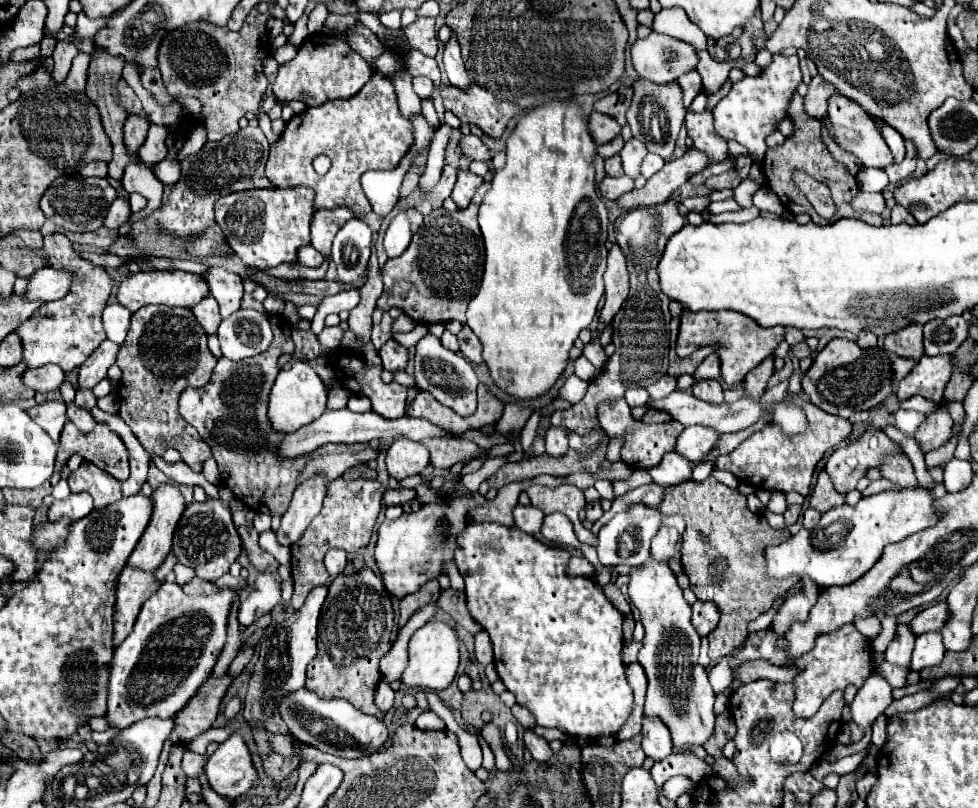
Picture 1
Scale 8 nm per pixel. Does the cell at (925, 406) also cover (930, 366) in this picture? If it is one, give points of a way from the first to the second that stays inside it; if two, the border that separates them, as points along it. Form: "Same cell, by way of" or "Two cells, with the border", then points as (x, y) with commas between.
Two cells, with the border (900, 402), (915, 395), (922, 395), (922, 397), (938, 404)

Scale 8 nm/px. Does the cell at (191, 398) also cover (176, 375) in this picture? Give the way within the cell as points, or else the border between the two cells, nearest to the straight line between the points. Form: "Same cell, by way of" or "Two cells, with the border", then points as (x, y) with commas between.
Two cells, with the border (212, 456), (210, 445), (202, 439), (196, 428), (193, 428), (180, 415), (179, 398), (184, 389), (200, 388), (209, 383), (216, 365)

